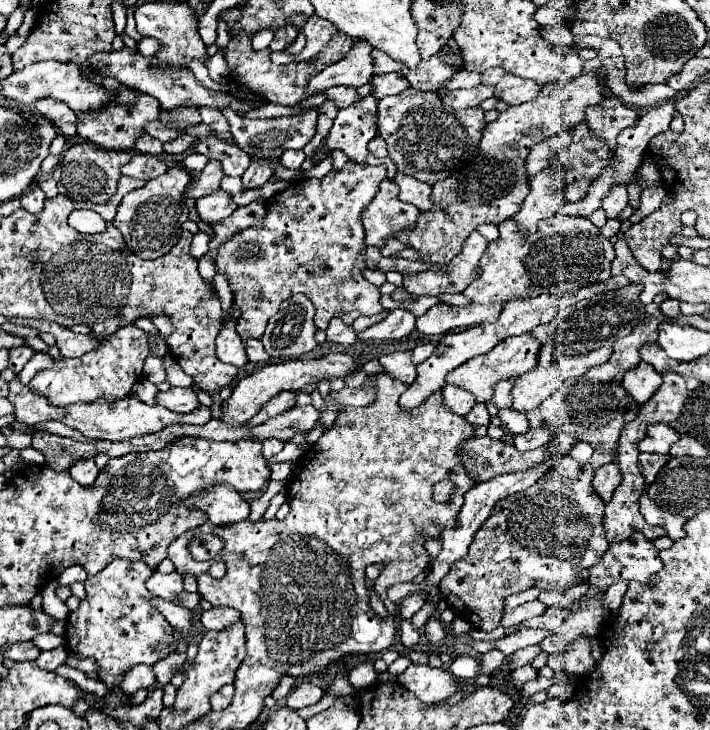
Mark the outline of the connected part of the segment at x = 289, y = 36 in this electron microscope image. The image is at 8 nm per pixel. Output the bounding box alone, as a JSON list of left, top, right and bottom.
[270,26,298,50]

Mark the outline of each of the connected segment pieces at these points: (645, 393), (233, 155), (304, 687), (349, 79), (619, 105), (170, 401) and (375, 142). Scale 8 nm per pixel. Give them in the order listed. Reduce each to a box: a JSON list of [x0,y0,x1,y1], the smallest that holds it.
[[622,362,662,406],[192,136,250,176],[286,682,322,710],[310,42,374,92],[586,96,638,148],[156,388,198,412],[368,136,388,158]]

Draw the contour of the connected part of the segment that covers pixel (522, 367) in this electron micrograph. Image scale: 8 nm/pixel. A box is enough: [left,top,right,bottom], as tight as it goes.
[446,334,540,402]

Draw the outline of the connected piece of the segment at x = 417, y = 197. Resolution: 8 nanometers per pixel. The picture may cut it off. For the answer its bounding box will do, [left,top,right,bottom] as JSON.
[394,172,432,212]

